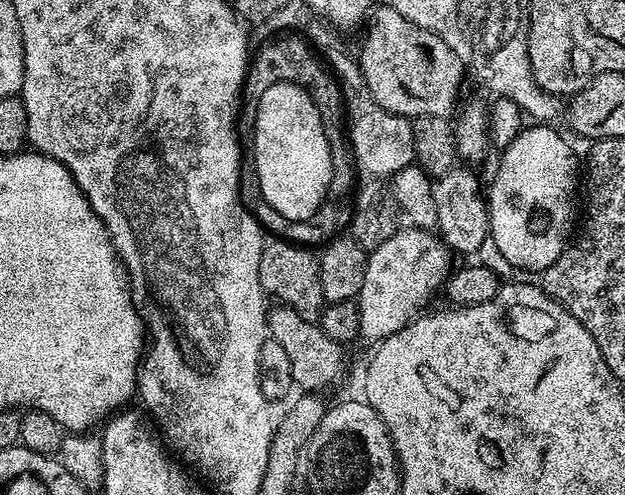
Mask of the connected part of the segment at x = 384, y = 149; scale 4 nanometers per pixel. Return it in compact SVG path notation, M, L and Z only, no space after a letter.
M319 18L308 19L312 20L305 22L303 37L321 54L325 63L330 64L329 69L335 76L339 89L341 86L346 100L348 133L352 139L353 161L359 179L366 182L371 177L390 178L415 157L412 122L407 117L394 115L378 106L365 84L359 61L341 47L342 42L336 36L338 34L325 21Z

